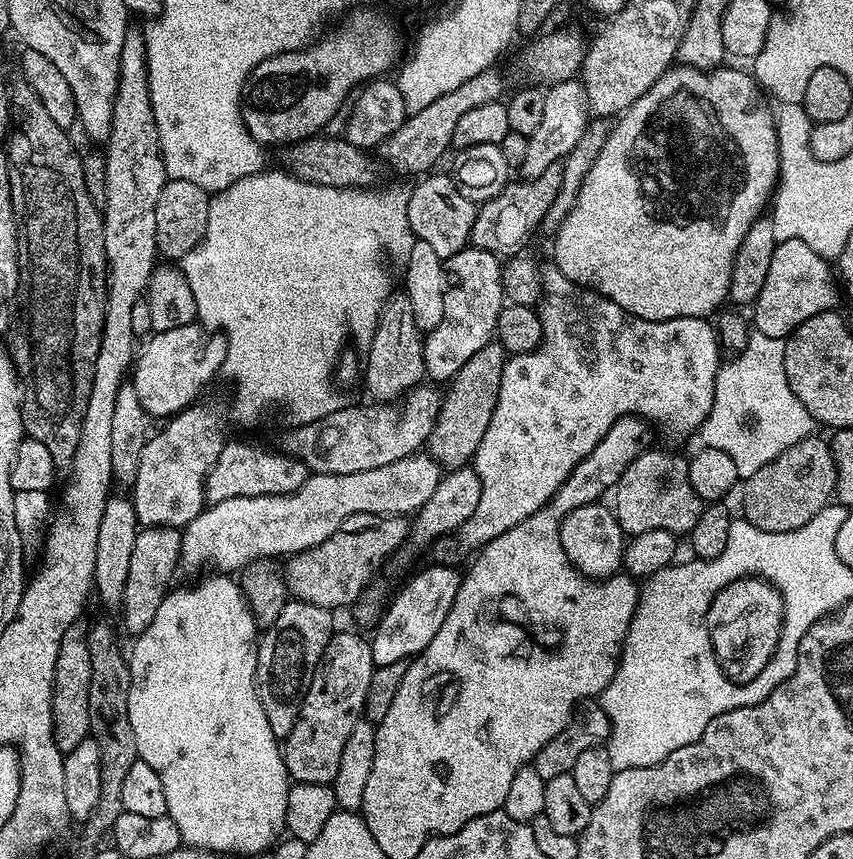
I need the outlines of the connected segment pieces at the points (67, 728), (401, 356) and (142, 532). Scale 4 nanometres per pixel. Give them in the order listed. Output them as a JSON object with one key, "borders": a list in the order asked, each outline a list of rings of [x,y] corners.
{"borders":[[[[77,622],[62,634],[62,646],[58,646],[58,662],[54,666],[54,682],[52,683],[52,733],[58,750],[68,753],[78,746],[78,742],[90,736],[90,650],[88,649],[89,625]]],[[[393,294],[384,304],[374,330],[374,338],[366,345],[368,365],[363,365],[362,380],[372,396],[381,396],[384,402],[392,402],[403,397],[405,392],[415,388],[425,379],[424,342],[420,328],[414,326],[414,310],[403,294]]],[[[141,527],[134,538],[134,551],[130,553],[130,570],[126,573],[126,590],[124,601],[119,611],[124,612],[124,628],[132,638],[141,636],[154,622],[154,614],[158,614],[158,606],[162,606],[165,596],[170,591],[168,583],[172,575],[178,572],[180,563],[180,538],[182,532],[178,528],[145,528]]]]}

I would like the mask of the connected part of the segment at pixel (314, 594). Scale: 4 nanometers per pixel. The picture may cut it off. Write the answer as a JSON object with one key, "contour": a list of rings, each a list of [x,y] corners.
{"contour":[[[354,514],[350,529],[330,534],[326,542],[305,552],[297,552],[286,564],[288,591],[304,604],[319,608],[337,610],[355,605],[365,594],[364,587],[372,580],[372,575],[380,563],[391,552],[396,551],[410,536],[410,520],[407,515],[379,516],[378,514]]]}

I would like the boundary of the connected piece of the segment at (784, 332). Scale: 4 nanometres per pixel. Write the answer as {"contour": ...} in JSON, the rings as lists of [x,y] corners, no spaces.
{"contour":[[[779,241],[774,250],[774,256],[770,258],[770,270],[766,273],[762,294],[758,294],[755,304],[750,308],[752,312],[750,320],[755,331],[766,334],[766,338],[784,340],[791,337],[792,331],[802,326],[802,322],[823,312],[833,311],[837,307],[837,281],[834,279],[833,269],[832,272],[828,269],[828,264],[829,261],[814,250],[810,250],[806,242]]]}

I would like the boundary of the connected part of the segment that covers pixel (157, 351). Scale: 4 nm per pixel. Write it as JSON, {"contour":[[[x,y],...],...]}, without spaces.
{"contour":[[[199,323],[190,326],[178,326],[178,330],[153,332],[143,341],[138,355],[134,360],[134,369],[130,374],[130,383],[138,390],[138,398],[142,398],[142,406],[148,411],[149,417],[164,416],[171,418],[177,412],[184,411],[197,399],[196,396],[223,369],[228,343],[223,334],[209,334]]]}

